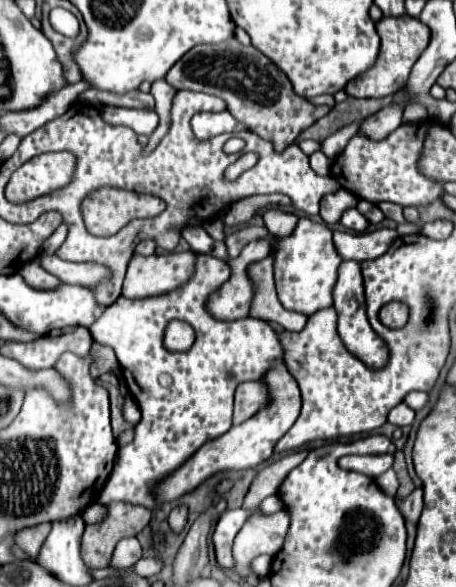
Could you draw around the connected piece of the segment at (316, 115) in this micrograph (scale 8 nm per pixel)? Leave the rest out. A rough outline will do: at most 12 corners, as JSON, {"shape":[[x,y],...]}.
{"shape":[[236,37],[192,47],[166,73],[222,97],[278,151],[330,111]]}

